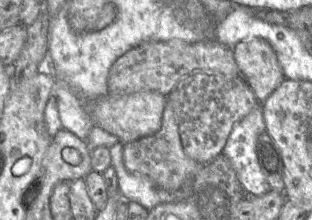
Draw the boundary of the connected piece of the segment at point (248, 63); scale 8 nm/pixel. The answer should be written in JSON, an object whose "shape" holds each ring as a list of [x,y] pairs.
{"shape":[[[252,38],[237,43],[233,52],[241,76],[263,104],[286,79],[274,49],[268,41]]]}

